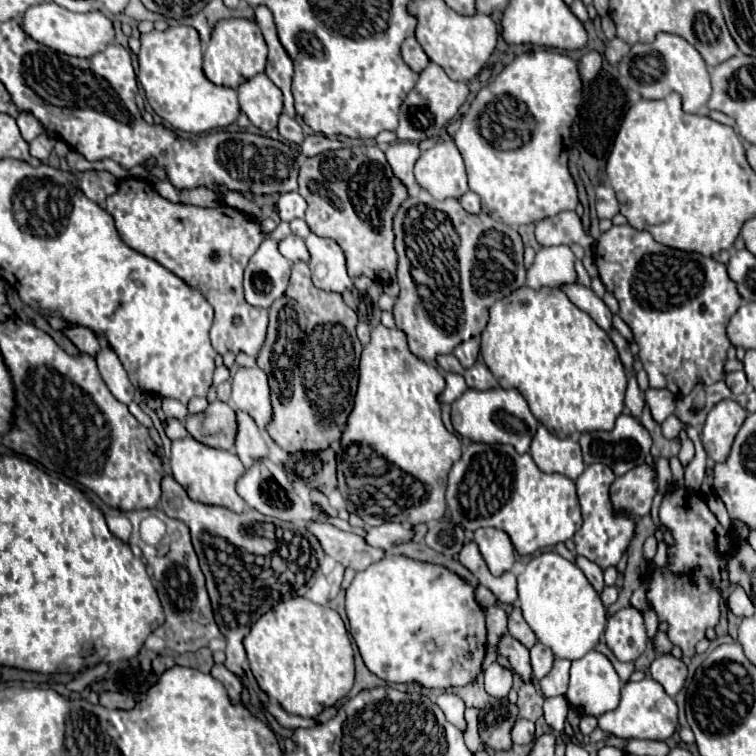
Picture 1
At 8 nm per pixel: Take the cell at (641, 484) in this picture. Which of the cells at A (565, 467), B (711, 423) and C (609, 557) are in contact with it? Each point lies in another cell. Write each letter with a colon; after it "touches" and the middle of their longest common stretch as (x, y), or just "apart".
A: apart
B: apart
C: touches (612, 502)

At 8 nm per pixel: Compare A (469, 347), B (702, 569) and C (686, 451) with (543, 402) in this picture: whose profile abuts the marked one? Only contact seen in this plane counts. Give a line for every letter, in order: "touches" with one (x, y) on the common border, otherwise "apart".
A: touches (480, 345)
B: apart
C: apart

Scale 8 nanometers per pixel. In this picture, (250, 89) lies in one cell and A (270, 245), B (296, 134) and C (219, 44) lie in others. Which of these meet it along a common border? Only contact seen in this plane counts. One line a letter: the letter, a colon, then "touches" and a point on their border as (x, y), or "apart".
A: apart
B: touches (278, 119)
C: touches (249, 79)

